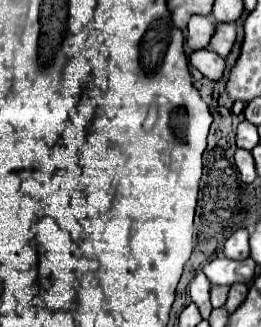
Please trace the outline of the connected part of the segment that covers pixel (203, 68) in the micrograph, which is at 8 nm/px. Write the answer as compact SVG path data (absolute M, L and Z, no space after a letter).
M197 49L197 51L191 51L189 63L191 63L193 67L197 67L207 79L213 79L213 81L221 77L223 67L225 67L223 57L219 57L215 51L209 51L209 49Z

